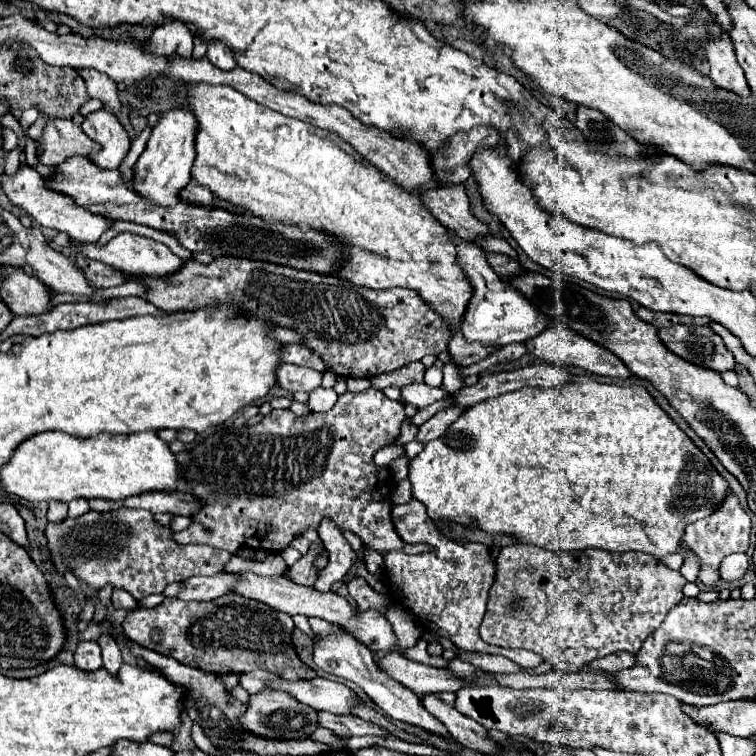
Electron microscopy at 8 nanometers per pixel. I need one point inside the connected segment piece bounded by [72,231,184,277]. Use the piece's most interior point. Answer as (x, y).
(127, 252)

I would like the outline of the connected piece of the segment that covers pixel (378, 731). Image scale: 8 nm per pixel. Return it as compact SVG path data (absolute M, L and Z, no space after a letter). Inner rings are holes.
M318 713L318 725L326 727L340 735L388 735L386 729L366 723L356 715L332 715L332 713Z

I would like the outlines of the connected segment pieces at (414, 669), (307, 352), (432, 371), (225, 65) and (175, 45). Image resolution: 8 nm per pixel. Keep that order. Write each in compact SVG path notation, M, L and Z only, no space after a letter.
M388 653L380 659L380 669L386 671L390 677L398 679L402 685L410 687L416 695L426 693L442 693L442 691L458 691L464 685L470 685L446 669L436 669L430 665L422 665L416 661L404 659L400 653Z
M284 345L282 351L280 351L282 359L286 363L296 363L296 365L302 365L302 367L312 367L320 373L324 373L328 369L328 365L322 361L320 355L316 355L310 347L304 347L304 345Z
M436 367L426 369L426 373L424 373L424 383L430 385L430 387L440 387L440 385L442 385L442 369L436 369Z
M210 43L206 57L214 67L218 67L222 71L232 71L236 67L234 55L230 55L230 49L224 47L224 43Z
M166 23L156 27L146 41L146 51L154 57L190 57L192 55L192 31L184 23Z

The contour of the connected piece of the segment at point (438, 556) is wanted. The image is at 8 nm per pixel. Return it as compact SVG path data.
M410 499L404 505L392 507L392 519L398 535L410 543L426 543L432 551L420 555L404 555L404 553L386 553L384 565L388 575L388 595L396 605L404 605L416 619L422 629L434 631L450 639L456 649L466 653L482 653L482 655L502 655L514 661L516 665L528 669L540 665L540 655L526 649L502 649L484 643L478 639L478 623L482 623L482 615L486 613L488 587L494 583L496 565L490 559L490 551L482 543L456 543L454 539L442 535L434 521L426 515L426 507L416 499Z

